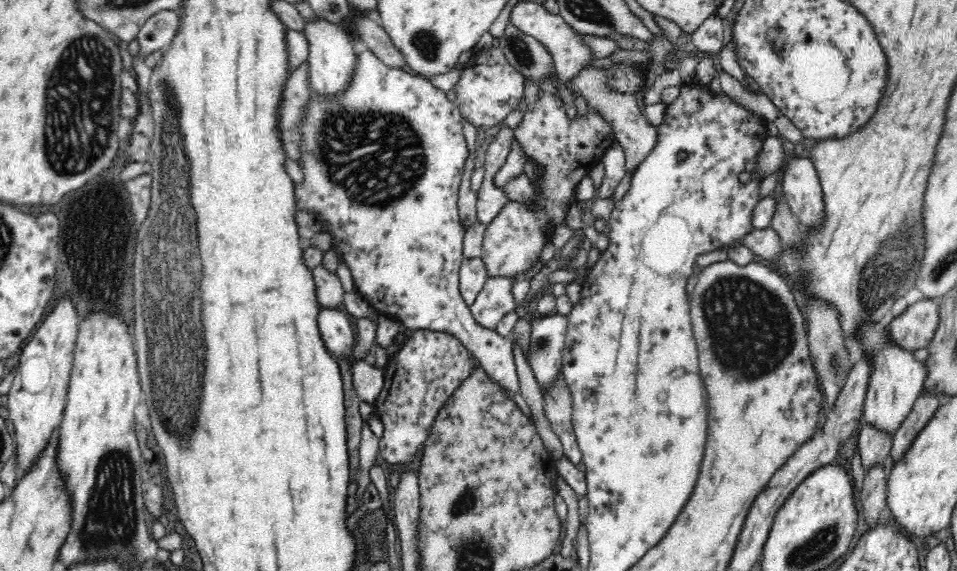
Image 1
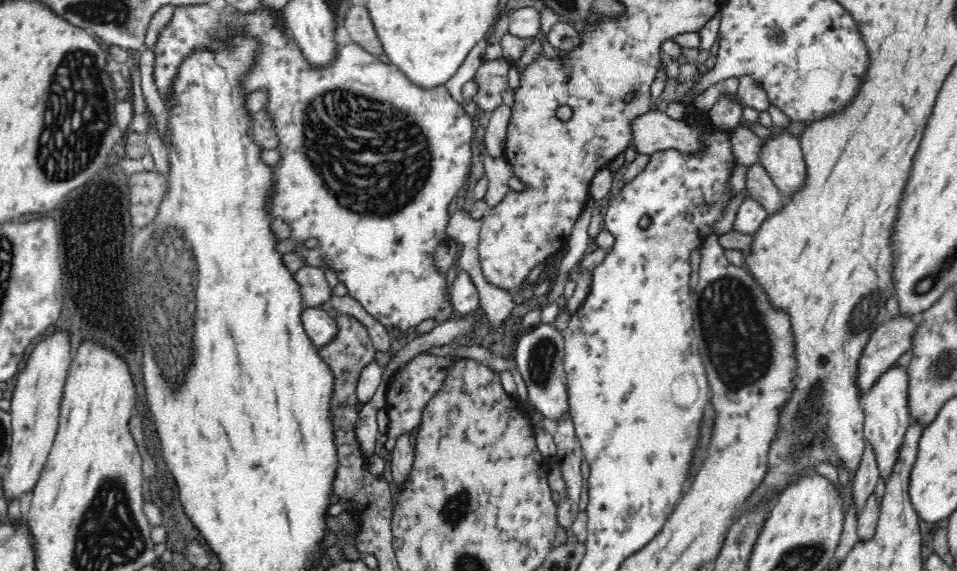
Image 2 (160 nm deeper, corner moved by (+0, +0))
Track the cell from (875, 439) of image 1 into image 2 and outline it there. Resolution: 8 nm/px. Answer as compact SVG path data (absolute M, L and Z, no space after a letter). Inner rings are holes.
M867 444L860 466L857 468L852 481L851 506L854 505L856 516L858 516L859 512L866 506L868 497L873 494L878 478L878 465L876 465L874 451L872 451L872 447Z

